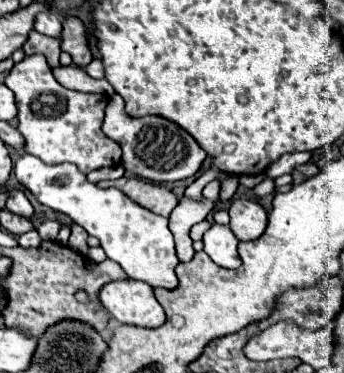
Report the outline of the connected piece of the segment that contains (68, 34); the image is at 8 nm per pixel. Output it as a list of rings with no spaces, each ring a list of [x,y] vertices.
[[[78,18],[64,20],[60,48],[72,56],[72,64],[78,68],[84,68],[92,60],[86,34],[84,34],[84,24]]]

